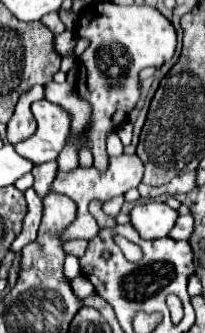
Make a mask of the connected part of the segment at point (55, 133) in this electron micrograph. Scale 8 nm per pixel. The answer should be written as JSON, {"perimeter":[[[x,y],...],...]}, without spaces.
{"perimeter":[[[50,101],[34,103],[32,113],[38,121],[38,131],[28,141],[18,143],[16,151],[34,165],[42,165],[54,161],[62,151],[70,135],[70,115]]]}

